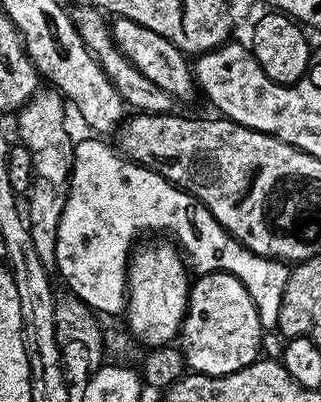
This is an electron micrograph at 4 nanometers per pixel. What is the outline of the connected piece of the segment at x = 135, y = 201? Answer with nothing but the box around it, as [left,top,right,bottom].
[55,136,290,332]

